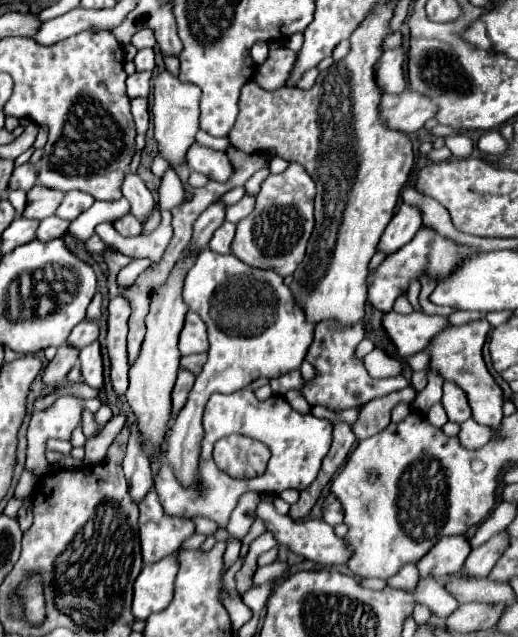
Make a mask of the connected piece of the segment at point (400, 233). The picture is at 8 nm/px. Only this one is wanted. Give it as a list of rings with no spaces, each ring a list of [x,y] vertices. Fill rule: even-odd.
[[[402,204],[394,214],[394,218],[390,220],[390,224],[386,226],[384,234],[380,236],[376,252],[382,252],[388,256],[400,250],[404,244],[408,244],[408,240],[412,240],[412,236],[418,232],[420,226],[422,226],[420,210],[408,204]]]

